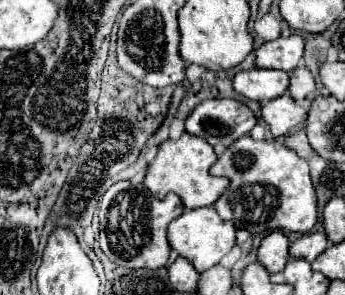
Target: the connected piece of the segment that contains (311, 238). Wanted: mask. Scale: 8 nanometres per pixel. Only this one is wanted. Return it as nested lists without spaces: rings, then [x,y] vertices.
[[[310,232],[290,244],[290,256],[312,262],[316,256],[320,256],[326,250],[326,246],[328,246],[328,238],[324,232]]]

